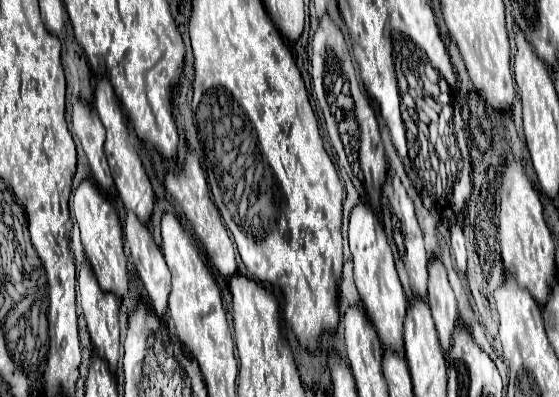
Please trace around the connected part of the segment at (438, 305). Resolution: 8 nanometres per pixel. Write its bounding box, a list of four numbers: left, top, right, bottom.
[428,259,458,353]

